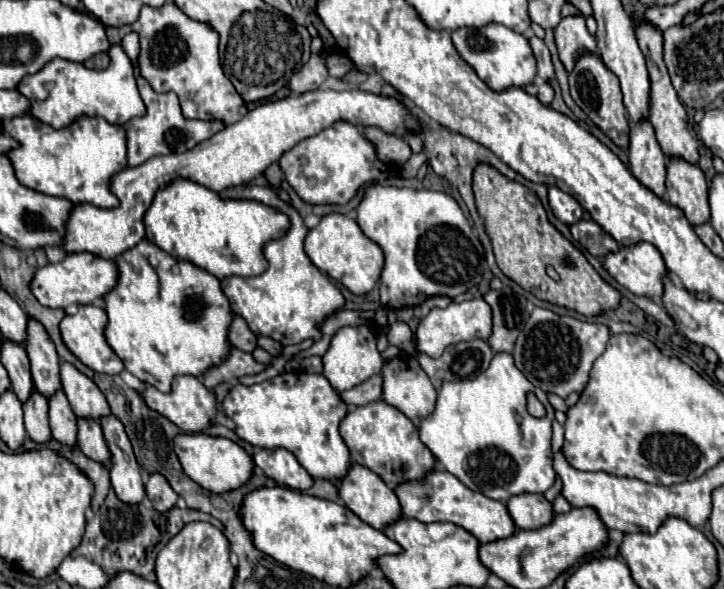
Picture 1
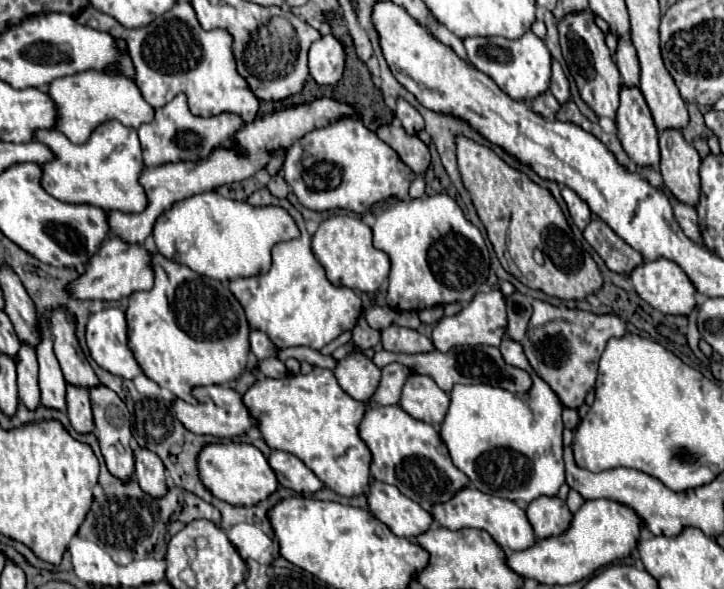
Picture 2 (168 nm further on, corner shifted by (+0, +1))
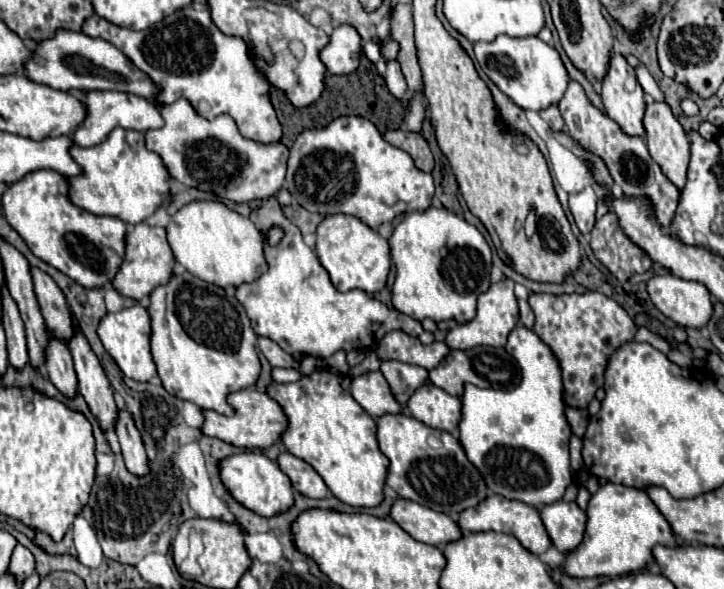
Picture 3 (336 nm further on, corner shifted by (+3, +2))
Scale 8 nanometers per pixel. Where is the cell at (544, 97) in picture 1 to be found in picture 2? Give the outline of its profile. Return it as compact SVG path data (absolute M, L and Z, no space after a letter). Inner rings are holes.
M551 92L541 94L539 98L535 98L535 100L533 100L533 110L535 110L539 116L547 118L547 120L555 118L555 114L557 114L557 110L559 110L559 108L561 108L561 104L559 104L559 102L555 102L555 96L553 96Z

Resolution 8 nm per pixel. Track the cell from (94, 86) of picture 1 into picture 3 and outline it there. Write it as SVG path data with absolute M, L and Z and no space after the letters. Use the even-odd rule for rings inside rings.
M92 91L92 93L84 93L82 101L84 101L84 107L86 107L86 119L72 133L72 141L78 147L94 147L94 145L102 143L114 127L124 127L124 129L134 129L134 131L148 131L148 129L158 129L158 127L164 125L158 105L154 105L148 99L144 99L140 95L134 95L134 93Z

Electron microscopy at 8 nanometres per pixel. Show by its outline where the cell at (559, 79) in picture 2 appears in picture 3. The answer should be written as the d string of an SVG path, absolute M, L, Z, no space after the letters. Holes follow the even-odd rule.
M576 81L568 83L568 89L566 89L564 97L558 101L558 109L560 109L562 117L564 117L566 127L570 129L570 135L582 147L586 147L588 151L600 155L606 161L606 165L608 165L608 169L612 173L612 179L622 189L622 193L630 195L630 197L636 197L636 195L648 197L652 201L652 205L654 205L656 221L660 221L660 225L664 229L668 229L672 225L672 217L674 217L676 205L680 201L680 191L664 177L660 167L652 161L644 139L624 135L622 129L606 113L598 111L588 101L588 97L584 95L584 89Z

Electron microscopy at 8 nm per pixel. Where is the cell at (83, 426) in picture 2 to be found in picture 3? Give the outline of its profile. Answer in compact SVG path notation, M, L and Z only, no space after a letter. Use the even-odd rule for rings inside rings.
M50 339L50 345L46 349L46 365L44 367L50 375L50 381L56 385L58 391L62 391L64 397L74 399L78 395L76 371L74 371L72 355L70 355L66 343Z

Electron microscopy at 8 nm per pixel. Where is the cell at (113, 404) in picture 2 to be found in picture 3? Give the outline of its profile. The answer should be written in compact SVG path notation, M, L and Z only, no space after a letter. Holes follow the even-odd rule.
M74 319L76 335L68 343L70 353L74 357L74 369L78 375L78 391L86 399L92 415L98 419L104 433L114 431L116 417L118 417L118 405L114 401L114 391L110 387L110 381L106 379L96 355L92 353L86 337L82 335L76 319Z

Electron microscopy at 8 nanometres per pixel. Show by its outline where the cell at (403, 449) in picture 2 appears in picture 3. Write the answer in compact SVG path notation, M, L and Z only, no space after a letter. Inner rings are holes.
M382 415L376 419L376 439L380 451L390 459L386 485L390 485L398 497L416 501L434 511L446 513L456 519L460 511L478 505L486 497L486 483L478 469L462 457L462 447L452 433L432 429L422 421L404 415ZM464 465L466 465L466 481L464 481Z

